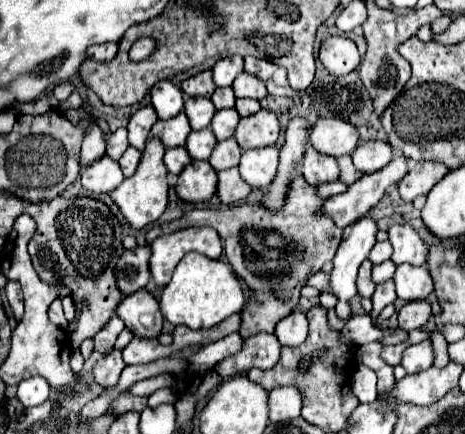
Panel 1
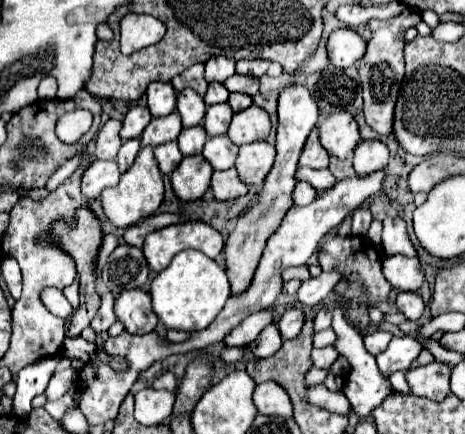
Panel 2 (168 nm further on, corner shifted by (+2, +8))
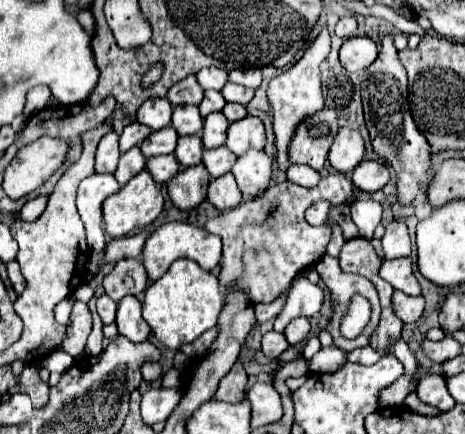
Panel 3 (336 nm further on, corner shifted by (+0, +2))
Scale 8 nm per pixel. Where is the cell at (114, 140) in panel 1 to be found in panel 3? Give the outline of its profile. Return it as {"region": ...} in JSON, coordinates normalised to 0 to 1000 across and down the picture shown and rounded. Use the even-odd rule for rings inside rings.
{"region":[[[234,304],[217,318],[213,336],[209,336],[209,355],[204,355],[204,396],[213,401],[243,401],[256,373],[256,336],[252,336],[256,313],[247,304]]]}

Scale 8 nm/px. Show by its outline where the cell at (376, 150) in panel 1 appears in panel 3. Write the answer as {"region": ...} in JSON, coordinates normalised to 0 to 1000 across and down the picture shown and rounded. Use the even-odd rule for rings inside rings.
{"region":[[[781,369],[763,392],[759,392],[759,424],[781,438],[781,442],[811,442],[837,419],[837,392],[806,373],[806,369]]]}

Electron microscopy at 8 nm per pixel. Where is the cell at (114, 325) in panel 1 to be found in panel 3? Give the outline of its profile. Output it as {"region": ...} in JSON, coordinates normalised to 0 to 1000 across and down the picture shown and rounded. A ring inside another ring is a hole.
{"region":[[[230,677],[209,687],[209,719],[213,719],[222,747],[243,747],[247,742],[247,714],[252,714],[252,696],[239,691]]]}

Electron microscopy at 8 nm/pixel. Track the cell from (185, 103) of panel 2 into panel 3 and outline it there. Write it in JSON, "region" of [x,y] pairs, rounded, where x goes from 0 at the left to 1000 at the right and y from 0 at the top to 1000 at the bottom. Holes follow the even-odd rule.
{"region":[[[376,244],[372,249],[372,295],[385,313],[432,309],[437,272],[424,244]]]}

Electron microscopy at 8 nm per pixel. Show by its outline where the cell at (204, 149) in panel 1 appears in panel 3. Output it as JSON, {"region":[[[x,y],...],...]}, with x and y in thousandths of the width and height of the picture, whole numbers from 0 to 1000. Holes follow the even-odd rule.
{"region":[[[394,313],[381,323],[376,341],[376,364],[381,373],[402,387],[402,382],[424,382],[432,378],[432,355],[437,355],[437,327],[428,313]]]}

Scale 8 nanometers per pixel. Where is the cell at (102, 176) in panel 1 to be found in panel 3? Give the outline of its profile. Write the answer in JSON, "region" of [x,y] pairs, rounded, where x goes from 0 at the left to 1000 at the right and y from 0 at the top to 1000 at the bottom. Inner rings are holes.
{"region":[[[200,401],[170,424],[166,479],[187,535],[187,567],[196,581],[217,581],[226,567],[226,535],[217,507],[217,470],[230,452],[247,447],[256,424],[243,401]]]}

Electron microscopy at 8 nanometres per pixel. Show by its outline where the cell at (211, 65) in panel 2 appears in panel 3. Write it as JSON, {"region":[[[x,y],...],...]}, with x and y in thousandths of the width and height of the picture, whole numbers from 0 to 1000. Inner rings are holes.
{"region":[[[432,157],[419,180],[437,207],[475,207],[488,194],[488,166],[475,157]]]}

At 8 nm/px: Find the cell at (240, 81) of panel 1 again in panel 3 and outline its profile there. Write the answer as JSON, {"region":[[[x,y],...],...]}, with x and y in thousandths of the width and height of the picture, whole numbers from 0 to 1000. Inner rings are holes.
{"region":[[[488,189],[488,194],[480,198],[475,217],[480,217],[480,226],[484,226],[488,235],[505,235],[505,240],[523,240],[523,244],[531,244],[531,240],[540,235],[540,226],[544,226],[544,207],[531,207],[527,198],[497,194],[497,189]]]}

